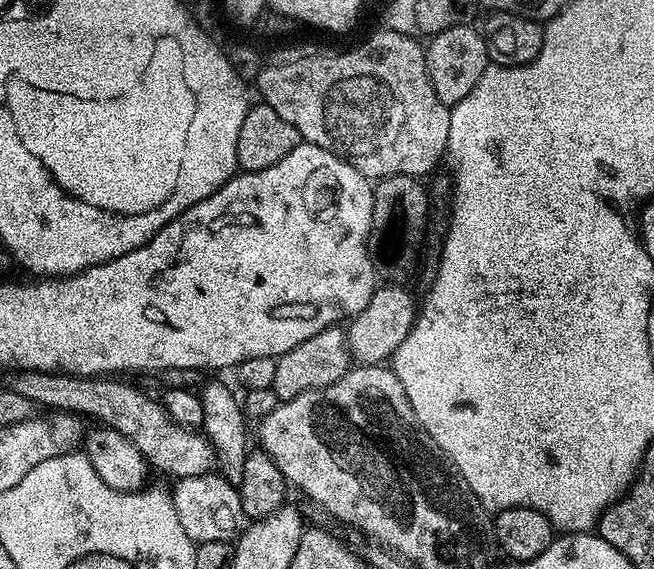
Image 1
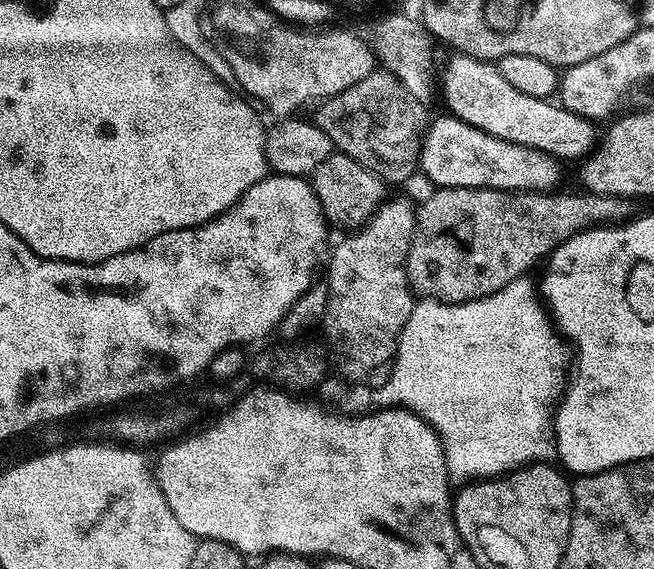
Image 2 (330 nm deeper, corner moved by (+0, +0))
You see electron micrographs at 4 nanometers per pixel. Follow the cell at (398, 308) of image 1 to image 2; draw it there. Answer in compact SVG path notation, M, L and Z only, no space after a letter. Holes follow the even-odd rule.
M436 188L432 190L432 193L421 204L418 204L418 207L415 209L416 225L414 226L414 234L412 235L406 261L408 285L412 288L413 293L417 297L436 300L440 304L465 304L471 300L486 298L490 294L502 290L502 286L506 286L510 282L519 280L525 274L528 274L532 264L538 263L540 259L541 263L545 258L551 256L552 251L559 244L574 238L574 234L584 232L588 228L602 228L613 224L623 224L633 219L633 201L627 196L603 196L602 194L594 194L587 190L581 191L581 196L576 192L559 192L557 191L555 194L552 192L503 192L493 188Z

